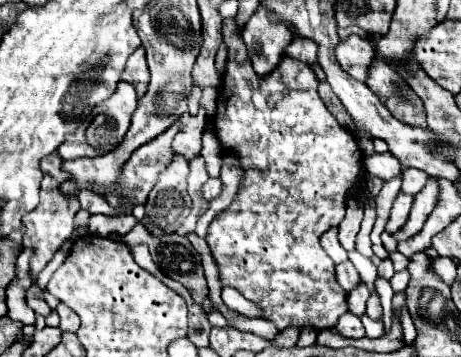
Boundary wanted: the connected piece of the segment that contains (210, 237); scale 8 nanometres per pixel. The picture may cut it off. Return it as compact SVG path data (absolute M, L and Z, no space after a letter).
M229 22L229 26L223 26L223 40L225 44L229 46L229 62L225 66L225 74L223 74L223 88L219 92L219 98L217 98L217 114L215 114L215 136L219 140L219 146L221 146L221 156L233 156L239 160L239 166L243 168L245 172L245 180L241 182L239 186L239 192L233 200L233 204L229 208L225 208L207 228L207 244L211 248L211 254L213 254L213 260L219 268L219 282L221 286L231 286L235 290L239 290L249 302L257 304L261 310L263 310L263 318L273 322L277 326L277 330L285 330L289 326L295 326L295 328L305 328L305 326L311 326L311 328L317 328L317 330L325 330L325 328L333 328L337 324L337 320L349 312L349 306L347 306L347 292L339 286L337 278L335 278L335 264L333 260L329 260L329 256L325 254L325 250L321 248L319 244L319 238L325 230L333 228L333 226L339 226L339 222L343 220L345 216L345 208L347 208L347 200L351 196L355 196L363 184L363 152L355 140L355 136L345 130L343 126L339 126L339 122L333 118L333 114L329 114L329 110L325 108L323 100L319 98L317 94L317 78L313 74L313 70L303 64L303 62L297 62L293 58L283 58L281 64L265 78L253 74L253 66L249 66L249 56L245 54L245 46L241 42L241 36L237 34L237 26L233 26L233 22Z

